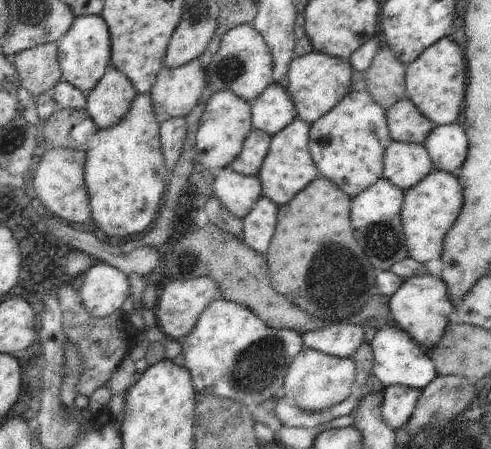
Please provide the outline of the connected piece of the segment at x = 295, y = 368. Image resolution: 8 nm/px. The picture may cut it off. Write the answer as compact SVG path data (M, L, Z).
M301 349L289 365L278 396L293 398L296 407L307 411L323 411L345 401L351 395L355 379L356 366L352 358L331 356L315 349Z

